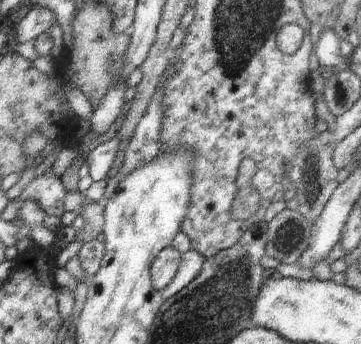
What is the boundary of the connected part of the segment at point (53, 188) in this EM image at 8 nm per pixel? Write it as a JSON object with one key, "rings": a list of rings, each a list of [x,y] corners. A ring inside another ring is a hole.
{"rings":[[[49,169],[45,174],[34,178],[16,199],[22,202],[34,200],[46,215],[60,217],[65,212],[63,209],[65,191],[61,179],[54,177]]]}

